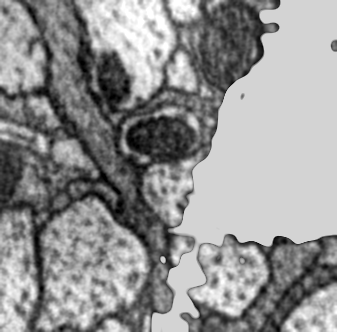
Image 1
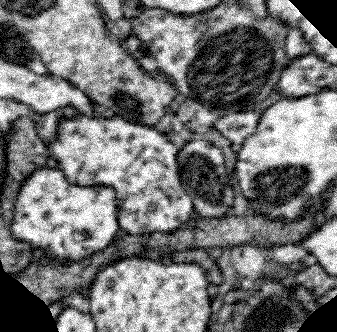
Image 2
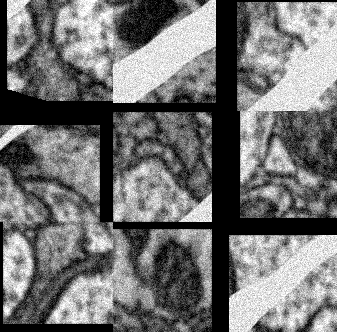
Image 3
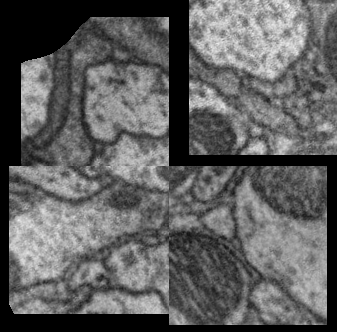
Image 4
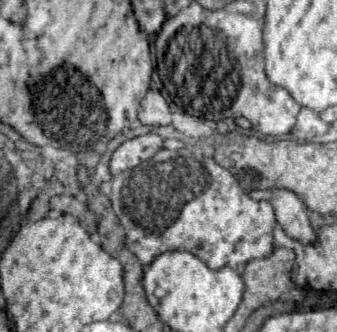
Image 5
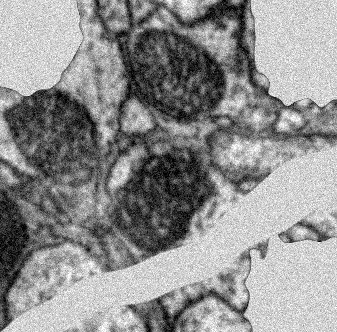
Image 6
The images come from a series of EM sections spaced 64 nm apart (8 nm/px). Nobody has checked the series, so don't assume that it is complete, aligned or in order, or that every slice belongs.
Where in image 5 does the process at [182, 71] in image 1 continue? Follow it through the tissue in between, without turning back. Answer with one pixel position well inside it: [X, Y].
[154, 110]

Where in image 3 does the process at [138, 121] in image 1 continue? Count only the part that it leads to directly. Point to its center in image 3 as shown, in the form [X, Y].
[263, 206]

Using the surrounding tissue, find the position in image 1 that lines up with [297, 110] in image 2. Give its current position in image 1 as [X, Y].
[159, 22]

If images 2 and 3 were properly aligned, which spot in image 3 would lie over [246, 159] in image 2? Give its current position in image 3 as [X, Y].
[245, 163]

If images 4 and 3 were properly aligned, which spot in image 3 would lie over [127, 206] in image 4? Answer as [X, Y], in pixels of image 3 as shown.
[22, 148]

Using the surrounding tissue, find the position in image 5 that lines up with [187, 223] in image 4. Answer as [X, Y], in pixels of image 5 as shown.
[184, 120]

